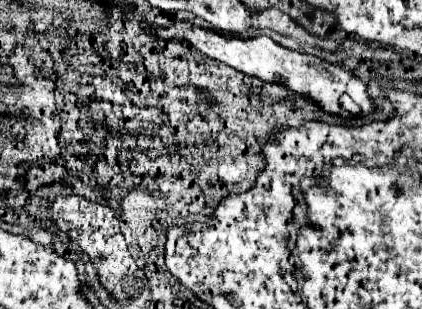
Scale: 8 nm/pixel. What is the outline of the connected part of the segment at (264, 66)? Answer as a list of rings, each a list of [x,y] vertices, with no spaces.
[[[175,22],[169,28],[157,28],[157,26],[143,26],[143,28],[145,28],[145,32],[151,32],[157,38],[163,38],[163,40],[171,40],[171,38],[187,40],[191,46],[195,46],[205,56],[209,56],[213,60],[219,60],[219,62],[223,62],[223,64],[227,64],[227,66],[231,66],[231,68],[235,68],[239,72],[245,72],[247,76],[255,76],[255,78],[261,78],[265,82],[283,84],[291,92],[307,96],[311,102],[315,102],[327,114],[335,114],[335,116],[347,118],[347,112],[343,112],[341,106],[339,106],[339,96],[341,94],[349,94],[351,100],[361,106],[365,116],[373,114],[377,110],[377,106],[373,104],[373,100],[367,94],[367,84],[361,78],[353,76],[349,70],[345,70],[345,68],[341,68],[337,64],[331,64],[327,60],[287,50],[287,48],[279,46],[277,42],[273,42],[265,34],[261,34],[257,38],[249,38],[249,40],[225,38],[225,36],[215,34],[213,30],[201,28],[201,26],[193,26],[189,22]]]

